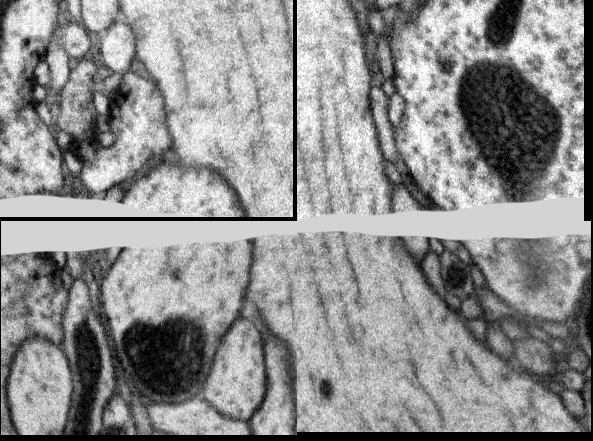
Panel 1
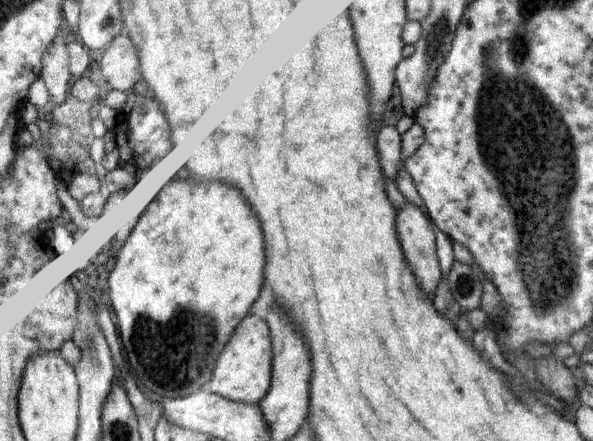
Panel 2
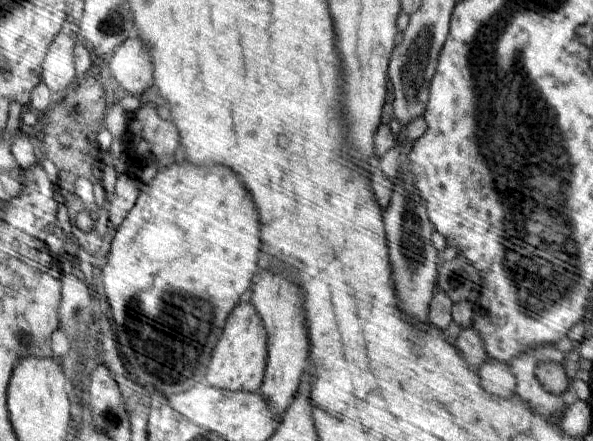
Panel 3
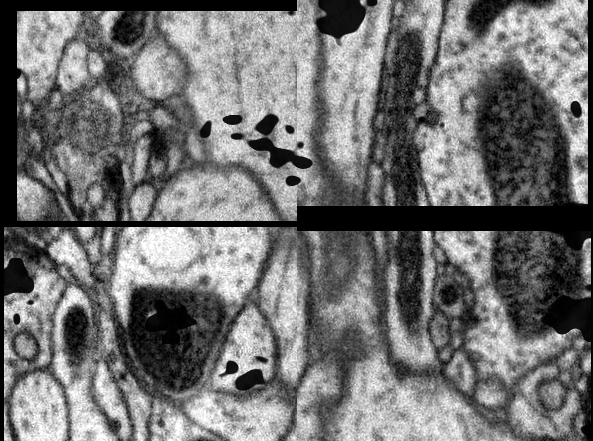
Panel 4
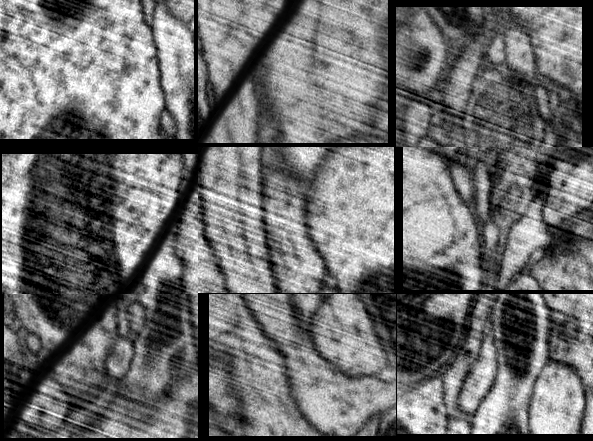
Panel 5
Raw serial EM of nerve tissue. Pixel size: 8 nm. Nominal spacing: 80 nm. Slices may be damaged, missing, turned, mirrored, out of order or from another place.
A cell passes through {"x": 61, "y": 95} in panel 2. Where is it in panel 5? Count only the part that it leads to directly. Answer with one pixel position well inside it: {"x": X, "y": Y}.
{"x": 517, "y": 56}

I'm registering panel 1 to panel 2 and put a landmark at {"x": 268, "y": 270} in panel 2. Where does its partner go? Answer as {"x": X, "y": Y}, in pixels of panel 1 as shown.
{"x": 259, "y": 264}

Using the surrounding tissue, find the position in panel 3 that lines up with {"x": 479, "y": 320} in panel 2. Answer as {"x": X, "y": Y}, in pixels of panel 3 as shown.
{"x": 470, "y": 310}

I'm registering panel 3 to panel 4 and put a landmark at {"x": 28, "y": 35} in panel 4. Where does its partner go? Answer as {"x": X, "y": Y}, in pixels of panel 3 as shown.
{"x": 12, "y": 24}

